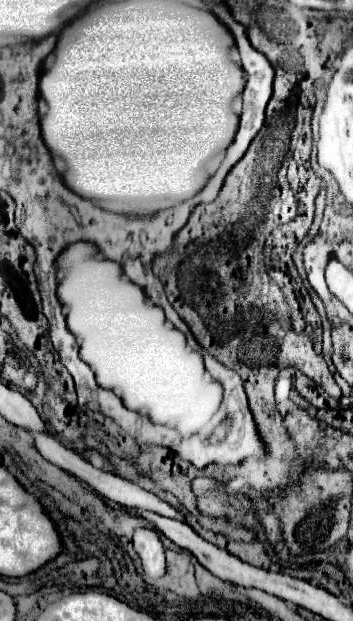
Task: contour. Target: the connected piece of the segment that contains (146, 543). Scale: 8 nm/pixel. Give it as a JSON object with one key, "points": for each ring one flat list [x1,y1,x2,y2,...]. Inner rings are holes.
{"points":[[136,528,132,542,134,550,142,560,146,576,160,578,166,570,166,562,164,562,164,546,160,542,158,532,154,528]]}

